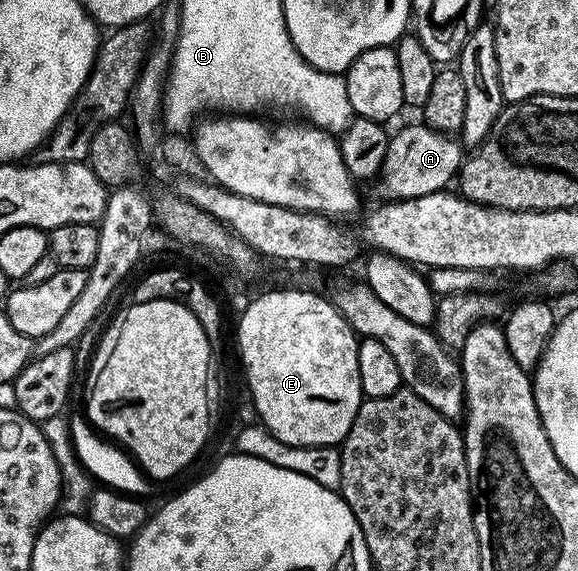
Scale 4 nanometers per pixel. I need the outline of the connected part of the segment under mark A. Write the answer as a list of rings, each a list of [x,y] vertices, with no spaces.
[[[421,122],[405,126],[388,139],[385,162],[377,178],[379,184],[375,192],[382,201],[394,202],[444,191],[462,169],[465,158],[462,150],[462,143],[458,139],[435,132]]]

